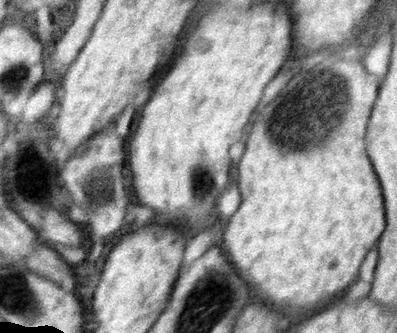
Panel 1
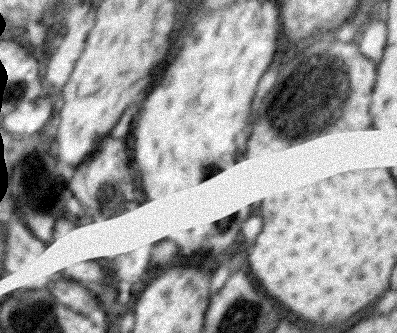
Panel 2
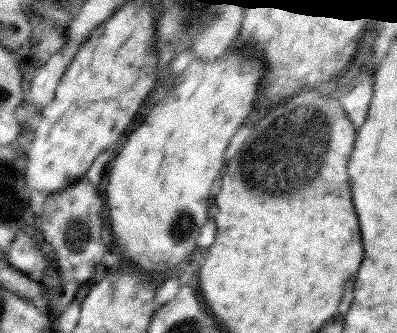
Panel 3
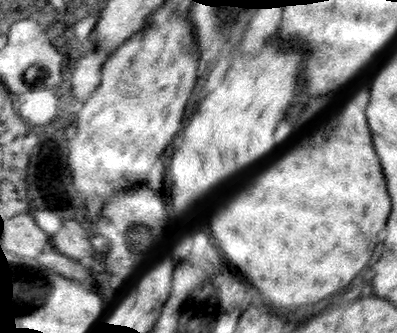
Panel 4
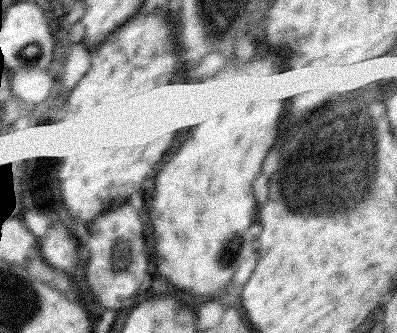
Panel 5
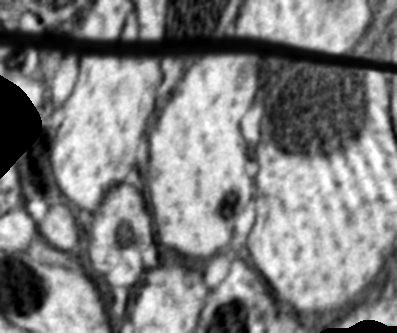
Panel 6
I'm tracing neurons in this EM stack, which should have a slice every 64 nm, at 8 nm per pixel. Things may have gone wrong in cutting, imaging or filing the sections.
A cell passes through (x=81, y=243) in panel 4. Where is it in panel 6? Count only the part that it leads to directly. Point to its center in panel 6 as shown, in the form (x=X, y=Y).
(x=60, y=229)

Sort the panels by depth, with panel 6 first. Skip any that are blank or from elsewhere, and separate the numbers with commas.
6, 5, 4, 3, 2, 1

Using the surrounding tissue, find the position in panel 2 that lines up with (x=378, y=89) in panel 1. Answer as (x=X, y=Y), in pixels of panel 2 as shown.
(x=376, y=65)

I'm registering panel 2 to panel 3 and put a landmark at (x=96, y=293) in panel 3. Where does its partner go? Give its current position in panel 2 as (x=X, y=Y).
(x=150, y=302)

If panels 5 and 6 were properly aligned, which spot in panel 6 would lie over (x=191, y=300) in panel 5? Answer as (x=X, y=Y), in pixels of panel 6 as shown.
(x=198, y=253)

